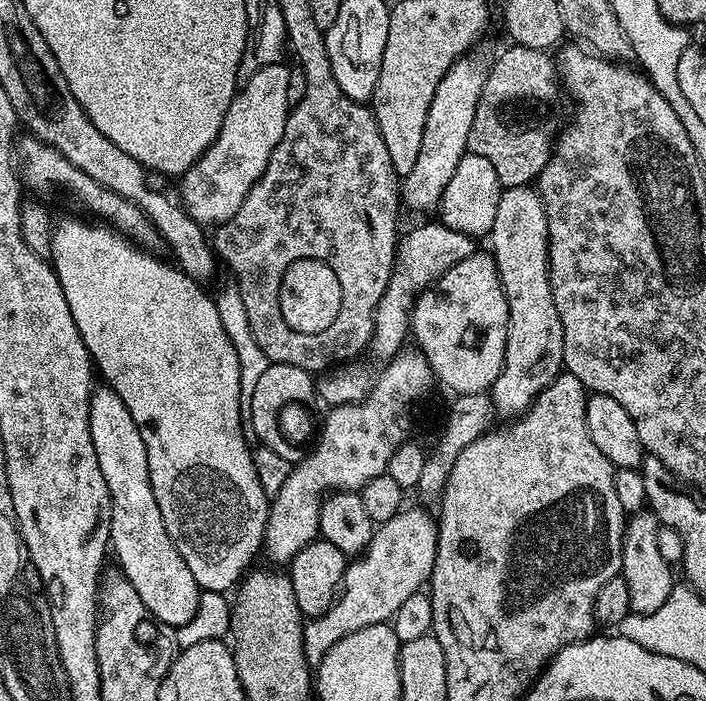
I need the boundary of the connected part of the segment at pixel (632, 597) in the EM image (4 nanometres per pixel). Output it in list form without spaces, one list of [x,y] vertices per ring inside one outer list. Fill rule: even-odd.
[[[651,510],[631,513],[624,525],[620,575],[626,582],[629,609],[638,615],[654,614],[656,610],[661,609],[662,602],[670,598],[674,587],[673,565],[668,564],[666,558],[662,558],[658,546],[658,530],[661,527],[660,520]]]

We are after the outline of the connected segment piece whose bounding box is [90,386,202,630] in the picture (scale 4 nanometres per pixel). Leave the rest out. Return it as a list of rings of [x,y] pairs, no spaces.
[[[100,386],[93,391],[90,402],[90,438],[94,442],[94,454],[98,454],[98,466],[102,470],[102,478],[106,478],[106,490],[110,490],[112,503],[112,521],[108,527],[111,551],[116,551],[119,571],[138,590],[138,598],[150,610],[155,620],[175,630],[181,628],[190,618],[194,618],[194,610],[198,610],[198,598],[201,589],[194,582],[194,574],[190,574],[190,566],[178,554],[166,526],[162,522],[162,510],[158,510],[158,502],[154,498],[154,490],[150,482],[150,470],[146,458],[146,442],[142,442],[142,434],[138,426],[134,426],[134,418],[130,418],[130,410],[126,410],[126,402],[118,398],[118,394],[107,386]]]

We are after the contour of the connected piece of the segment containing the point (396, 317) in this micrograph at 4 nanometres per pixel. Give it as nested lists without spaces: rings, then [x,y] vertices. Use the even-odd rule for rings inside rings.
[[[439,222],[428,224],[425,228],[412,228],[408,233],[399,237],[396,246],[396,266],[390,278],[390,282],[386,286],[386,290],[382,294],[382,298],[376,307],[376,331],[372,334],[372,342],[370,352],[380,359],[380,362],[387,362],[393,356],[400,354],[405,347],[404,339],[407,341],[410,336],[410,321],[412,319],[412,305],[416,302],[416,297],[426,288],[431,288],[433,284],[439,280],[442,274],[446,274],[446,270],[450,270],[454,266],[458,266],[458,262],[462,262],[466,258],[475,256],[478,251],[477,241],[473,237],[462,234],[458,230],[450,230],[450,226]]]

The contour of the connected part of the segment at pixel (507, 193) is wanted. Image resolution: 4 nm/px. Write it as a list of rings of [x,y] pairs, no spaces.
[[[535,187],[504,188],[490,233],[490,255],[496,262],[500,285],[508,303],[508,333],[504,365],[491,386],[490,397],[497,417],[519,418],[538,394],[558,378],[564,368],[564,335],[548,273],[548,223],[546,210]]]

